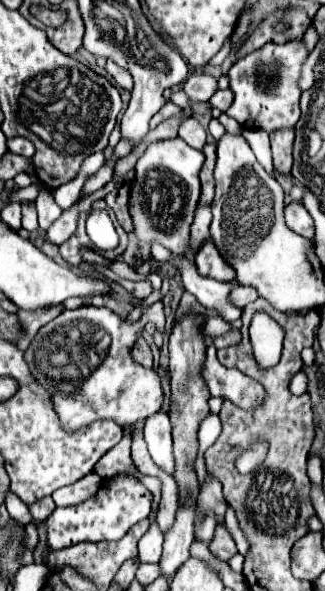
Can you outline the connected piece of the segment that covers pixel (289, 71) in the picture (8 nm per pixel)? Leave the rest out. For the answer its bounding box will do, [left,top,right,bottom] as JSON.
[227,40,309,132]

